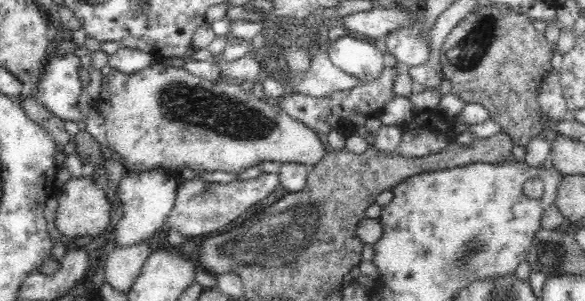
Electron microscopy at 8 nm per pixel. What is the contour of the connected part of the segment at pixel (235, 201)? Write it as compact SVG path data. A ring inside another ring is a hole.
M262 173L254 179L234 182L231 185L212 184L212 182L201 182L200 180L178 184L178 194L176 194L174 208L170 210L168 218L160 226L162 227L160 240L162 242L166 240L168 228L178 230L184 237L203 236L204 234L210 234L210 232L216 232L216 230L222 230L228 224L232 224L236 218L240 218L240 214L244 214L252 204L266 198L278 184L277 174L267 173Z

